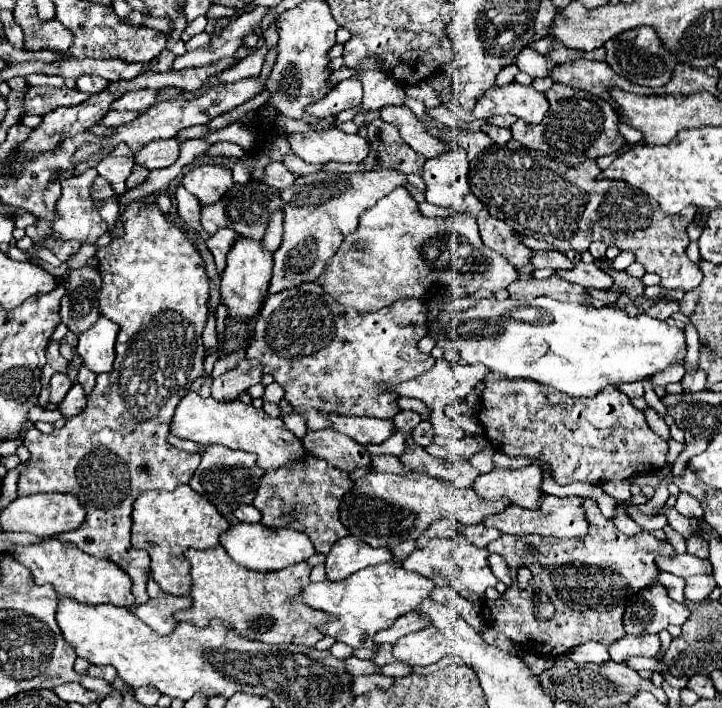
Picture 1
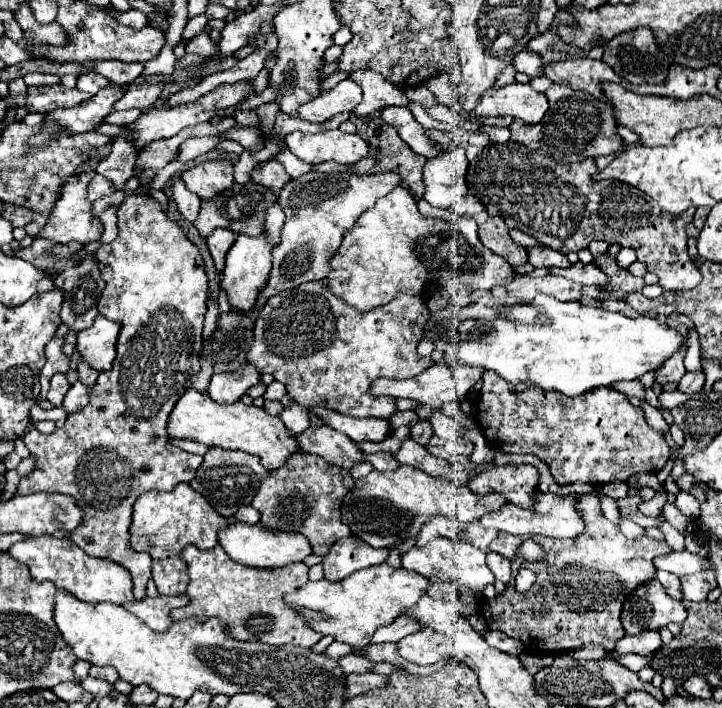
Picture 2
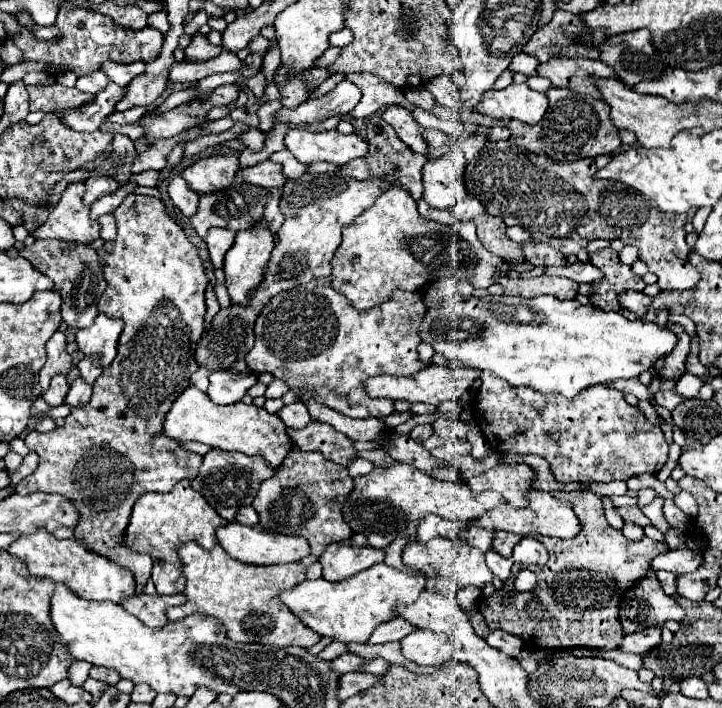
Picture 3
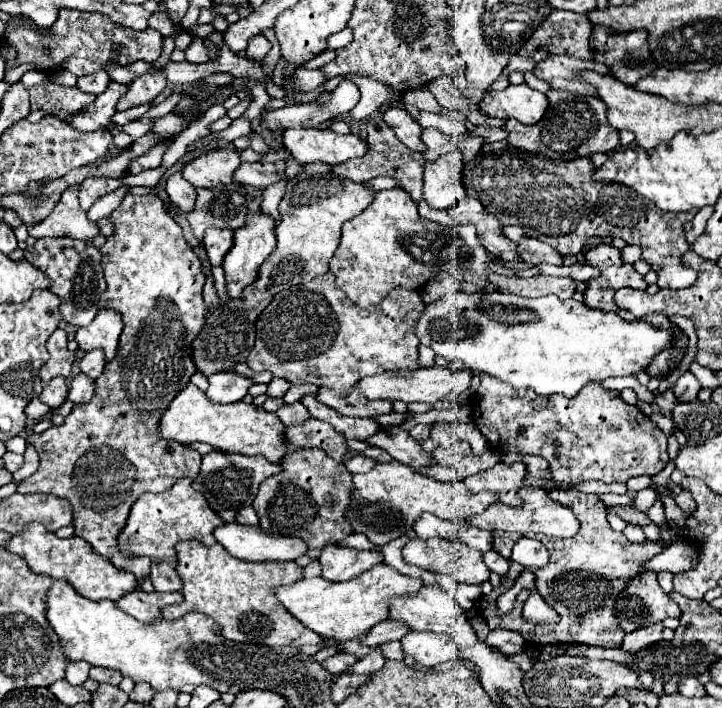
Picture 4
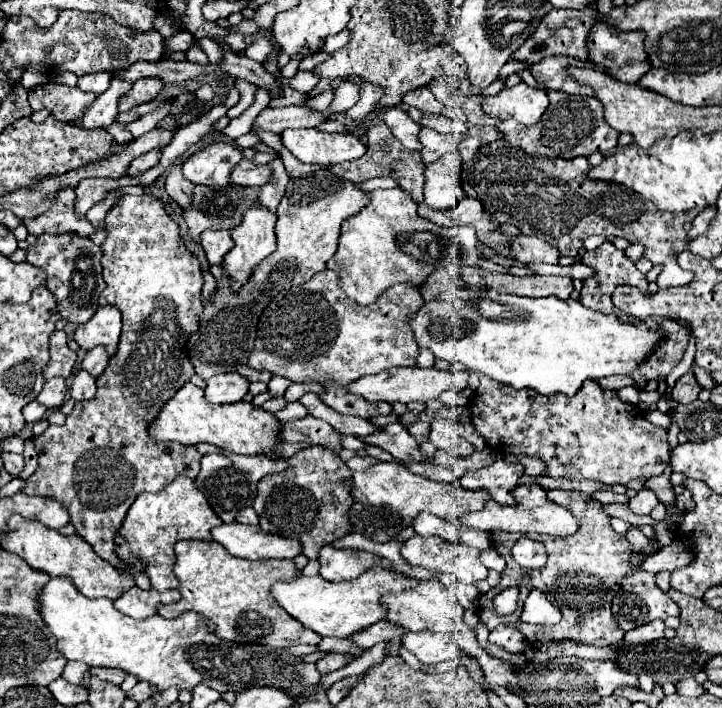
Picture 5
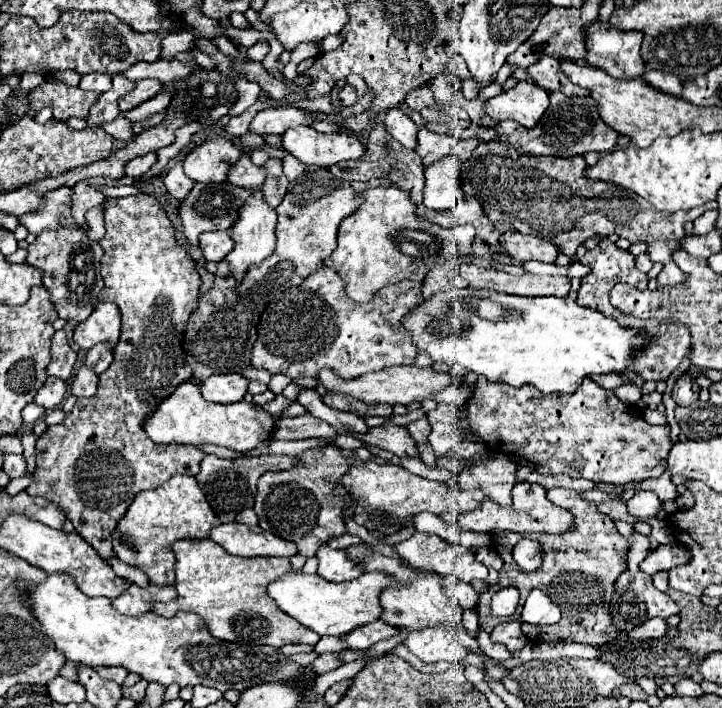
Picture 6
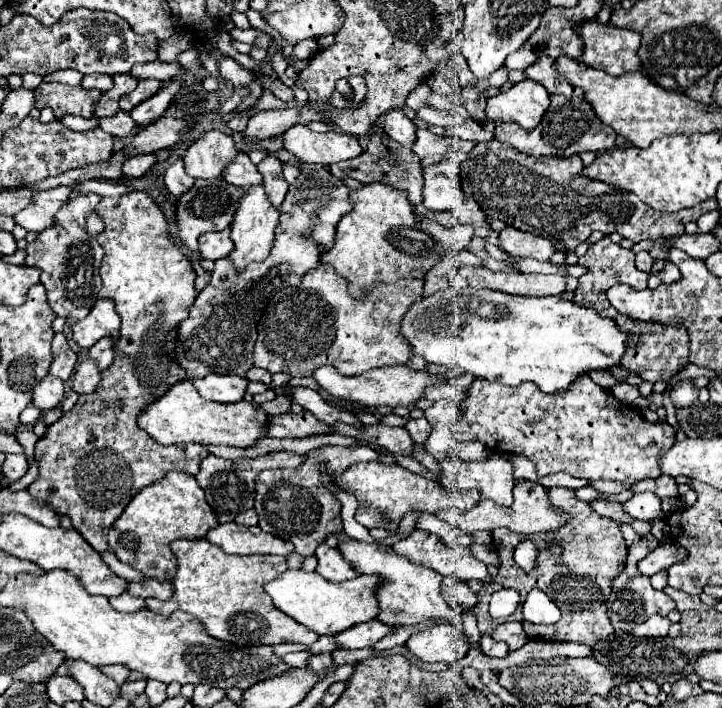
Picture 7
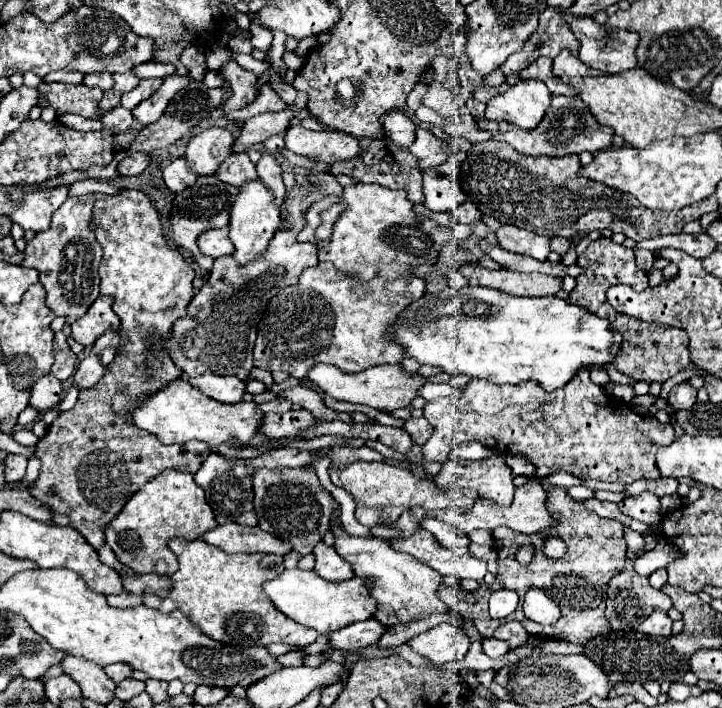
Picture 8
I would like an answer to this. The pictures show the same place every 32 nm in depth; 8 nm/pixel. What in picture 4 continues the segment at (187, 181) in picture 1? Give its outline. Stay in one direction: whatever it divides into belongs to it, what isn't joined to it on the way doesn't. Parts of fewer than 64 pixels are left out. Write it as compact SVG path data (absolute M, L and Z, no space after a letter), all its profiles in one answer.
M214 148L192 158L182 168L182 176L196 188L228 186L232 172L240 164L240 152L234 148Z

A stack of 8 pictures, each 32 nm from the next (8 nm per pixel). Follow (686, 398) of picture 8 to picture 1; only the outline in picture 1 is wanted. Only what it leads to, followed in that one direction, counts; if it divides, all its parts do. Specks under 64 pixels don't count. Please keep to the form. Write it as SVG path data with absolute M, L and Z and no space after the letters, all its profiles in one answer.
M690 370L690 372L686 372L686 376L682 378L680 384L686 392L702 392L702 390L706 390L706 374L704 374L704 370Z

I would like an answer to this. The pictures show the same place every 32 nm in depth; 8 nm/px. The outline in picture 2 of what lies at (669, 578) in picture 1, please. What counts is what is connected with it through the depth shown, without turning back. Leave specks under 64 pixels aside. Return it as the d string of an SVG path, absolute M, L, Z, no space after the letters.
M656 572L656 578L658 582L664 586L664 590L676 598L676 600L682 600L682 592L680 592L680 578L678 576L672 576L670 572Z

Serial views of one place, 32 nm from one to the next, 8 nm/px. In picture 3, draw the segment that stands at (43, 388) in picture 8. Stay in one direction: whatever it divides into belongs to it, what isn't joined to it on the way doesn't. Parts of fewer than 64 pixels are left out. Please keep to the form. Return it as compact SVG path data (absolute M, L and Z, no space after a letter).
M54 376L48 390L42 394L42 400L46 400L50 406L60 406L68 394L68 382L64 376Z

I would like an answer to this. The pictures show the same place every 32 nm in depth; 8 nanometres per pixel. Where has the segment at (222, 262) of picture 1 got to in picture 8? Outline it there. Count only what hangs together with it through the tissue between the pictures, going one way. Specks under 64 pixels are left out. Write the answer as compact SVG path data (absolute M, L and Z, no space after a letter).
M228 226L224 228L212 228L204 234L198 236L198 248L202 254L212 256L212 258L220 258L224 254L232 254L234 252L234 244L228 238Z

